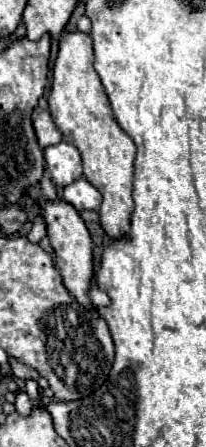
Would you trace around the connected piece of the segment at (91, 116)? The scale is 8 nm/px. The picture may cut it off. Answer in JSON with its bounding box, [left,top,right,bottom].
[49,33,135,241]

